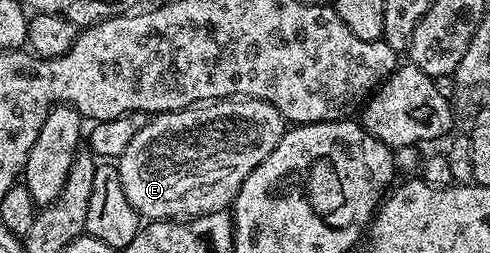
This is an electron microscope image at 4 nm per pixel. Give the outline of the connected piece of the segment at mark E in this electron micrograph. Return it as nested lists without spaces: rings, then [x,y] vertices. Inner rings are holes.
[[[222,97],[220,101],[188,105],[186,109],[150,116],[143,131],[131,139],[127,151],[123,151],[116,162],[127,203],[131,203],[138,218],[146,222],[180,221],[228,210],[237,198],[243,179],[275,151],[286,128],[287,122],[281,112],[271,107],[271,103],[254,97]]]

